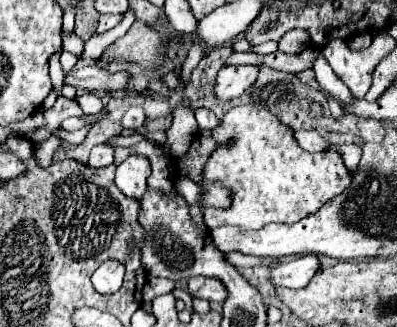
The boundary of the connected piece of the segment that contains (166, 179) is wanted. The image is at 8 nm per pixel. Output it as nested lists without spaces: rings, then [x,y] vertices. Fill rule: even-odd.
[[[139,142],[129,148],[115,148],[115,164],[119,166],[121,160],[125,160],[131,154],[143,154],[151,162],[151,176],[149,186],[155,190],[163,190],[167,194],[173,194],[173,182],[171,182],[171,162],[165,156],[161,146],[155,146],[151,142]]]

